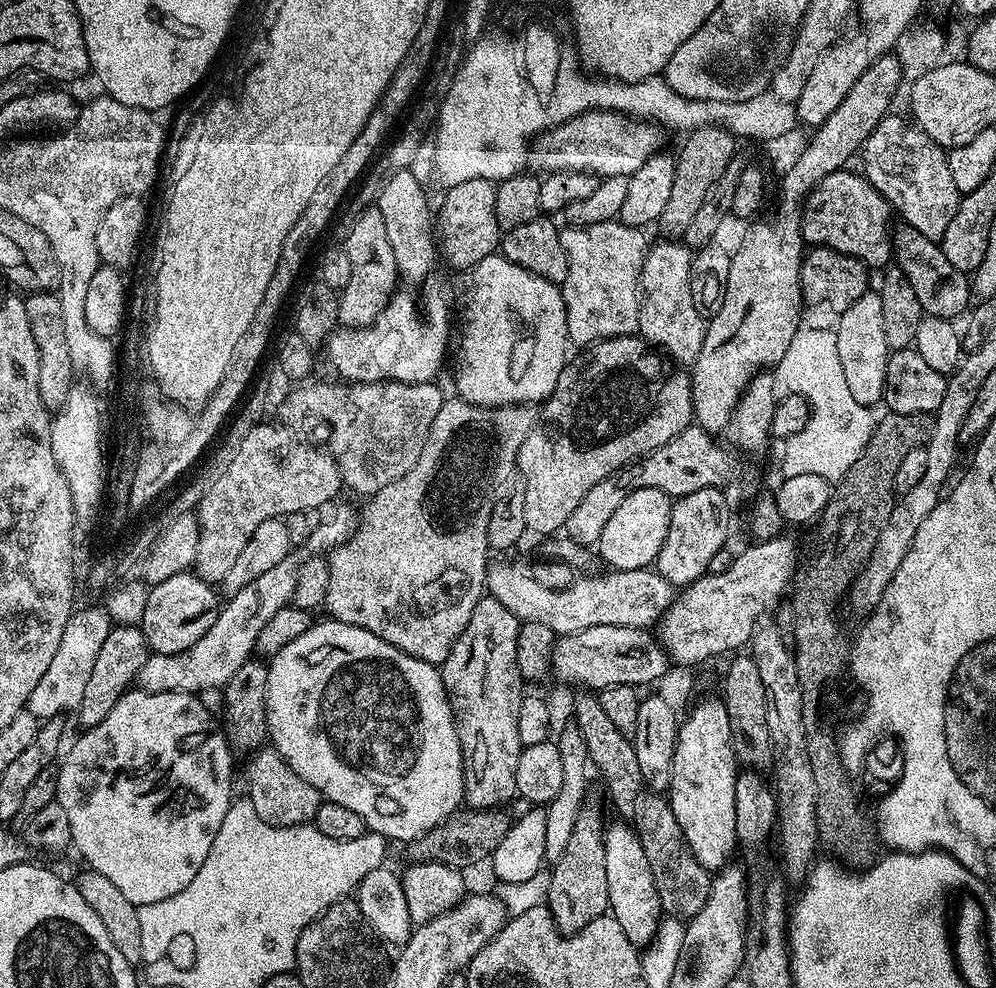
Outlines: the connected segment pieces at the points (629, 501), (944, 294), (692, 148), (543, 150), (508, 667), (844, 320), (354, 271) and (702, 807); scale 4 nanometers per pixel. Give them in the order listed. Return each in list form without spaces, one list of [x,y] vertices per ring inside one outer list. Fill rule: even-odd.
[[[651,486],[633,488],[626,498],[622,498],[622,506],[618,506],[610,522],[606,522],[606,530],[602,530],[598,545],[601,558],[608,563],[607,567],[625,572],[655,565],[658,550],[662,550],[662,542],[666,542],[673,503],[673,497]]]
[[[900,226],[895,229],[892,237],[892,254],[895,267],[902,270],[906,282],[910,282],[910,286],[914,286],[914,294],[918,294],[921,313],[950,321],[955,321],[956,316],[965,315],[969,307],[969,277],[950,266],[937,241],[926,238],[926,234],[918,234],[918,230]]]
[[[718,126],[696,128],[683,137],[684,145],[676,156],[674,170],[674,186],[670,190],[670,199],[666,201],[666,210],[662,210],[658,228],[668,238],[683,237],[686,226],[694,219],[694,214],[701,208],[702,202],[710,194],[710,190],[718,182],[722,173],[729,171],[732,155],[736,152],[737,137]]]
[[[593,110],[590,112],[584,112],[580,116],[575,116],[572,120],[567,120],[565,124],[558,124],[556,127],[549,129],[548,132],[543,133],[539,137],[538,145],[540,144],[540,149],[537,150],[536,156],[540,159],[540,164],[544,167],[543,171],[545,173],[549,172],[591,172],[597,177],[603,178],[606,176],[633,176],[638,170],[638,166],[642,166],[642,162],[646,162],[646,158],[650,158],[654,153],[661,151],[662,144],[660,144],[660,132],[661,129],[657,127],[655,123],[645,122],[638,119],[628,119],[627,117],[621,116],[618,112],[602,112],[599,110]]]
[[[485,596],[475,606],[470,621],[440,668],[462,746],[464,804],[472,810],[500,808],[516,796],[514,773],[522,747],[518,738],[518,710],[526,695],[515,654],[520,626],[521,621],[506,606]]]
[[[879,291],[865,292],[854,306],[850,306],[839,317],[842,334],[842,357],[847,389],[854,394],[855,401],[865,406],[879,405],[884,398],[886,366],[890,349],[886,342],[886,330],[882,322],[882,298]]]
[[[375,206],[368,209],[357,218],[348,232],[348,237],[342,241],[346,258],[350,258],[350,282],[339,289],[340,305],[338,314],[339,323],[345,328],[363,328],[372,324],[382,314],[388,305],[388,299],[398,288],[398,273],[394,249],[386,238],[386,226],[382,222],[382,210]]]
[[[723,699],[695,704],[691,705],[692,713],[680,720],[680,733],[674,750],[674,774],[670,778],[666,799],[672,805],[674,818],[678,818],[678,826],[682,826],[682,834],[690,850],[694,850],[694,858],[702,862],[709,874],[715,874],[733,859],[732,851],[738,848],[734,826],[734,782],[738,775],[738,761],[732,749],[730,718]]]

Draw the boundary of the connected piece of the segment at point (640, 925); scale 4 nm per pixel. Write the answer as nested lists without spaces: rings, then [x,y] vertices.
[[[609,823],[604,829],[606,846],[606,894],[608,912],[622,926],[626,938],[637,946],[647,946],[656,937],[662,919],[658,890],[654,890],[654,874],[646,862],[646,850],[636,836],[635,827]]]

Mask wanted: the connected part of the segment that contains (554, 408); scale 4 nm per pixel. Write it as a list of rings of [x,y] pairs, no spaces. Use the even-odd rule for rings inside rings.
[[[639,335],[615,336],[609,340],[600,340],[594,345],[585,347],[581,352],[584,352],[581,356],[573,355],[565,363],[562,374],[558,378],[558,386],[554,386],[552,395],[543,401],[536,417],[536,425],[530,430],[530,434],[526,434],[526,442],[522,442],[522,450],[516,459],[518,476],[524,479],[522,491],[526,502],[526,529],[529,533],[537,532],[540,538],[548,538],[559,533],[570,518],[570,514],[574,514],[578,502],[582,502],[582,498],[586,498],[586,494],[594,486],[598,486],[598,482],[615,477],[621,470],[627,469],[633,462],[639,461],[636,460],[639,456],[647,457],[654,450],[658,450],[658,446],[662,446],[666,442],[670,442],[670,438],[682,434],[682,430],[686,430],[694,420],[691,375],[687,371],[677,370],[671,363],[664,364],[665,357],[659,351],[654,350],[653,345]]]

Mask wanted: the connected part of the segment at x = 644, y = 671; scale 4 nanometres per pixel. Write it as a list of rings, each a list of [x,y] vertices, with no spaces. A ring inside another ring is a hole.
[[[590,626],[557,639],[552,654],[551,675],[564,684],[581,684],[584,687],[581,689],[599,690],[627,684],[652,686],[669,667],[668,654],[651,631],[630,626]]]

